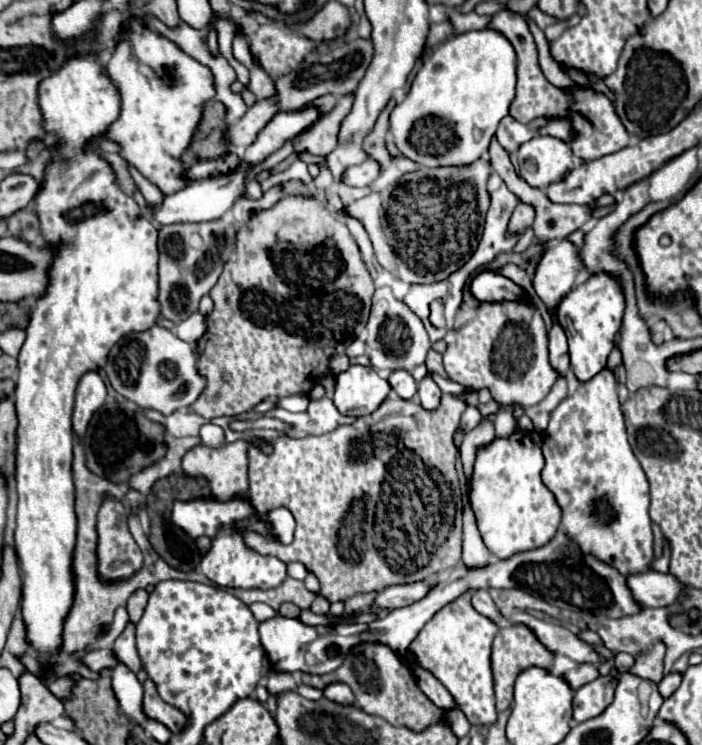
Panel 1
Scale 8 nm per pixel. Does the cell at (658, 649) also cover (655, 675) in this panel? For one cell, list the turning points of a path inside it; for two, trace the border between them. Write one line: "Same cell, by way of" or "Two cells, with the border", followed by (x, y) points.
Same cell, by way of (656, 662)

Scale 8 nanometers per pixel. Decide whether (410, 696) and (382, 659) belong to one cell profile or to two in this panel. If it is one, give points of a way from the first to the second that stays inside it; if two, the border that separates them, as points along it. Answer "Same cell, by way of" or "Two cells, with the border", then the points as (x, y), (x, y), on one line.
Same cell, by way of (394, 678)

